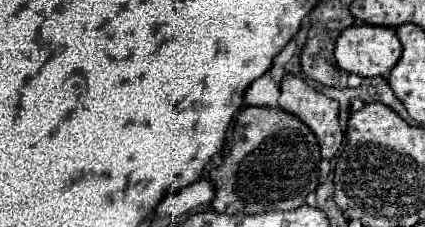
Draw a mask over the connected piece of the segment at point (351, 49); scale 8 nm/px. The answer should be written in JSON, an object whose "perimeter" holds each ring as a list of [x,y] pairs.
{"perimeter":[[[368,24],[344,28],[340,32],[340,36],[336,40],[336,48],[334,48],[334,58],[336,58],[338,68],[348,74],[362,76],[362,78],[382,76],[398,62],[400,54],[402,54],[402,44],[396,36],[396,30],[384,28],[384,26],[368,26]]]}

